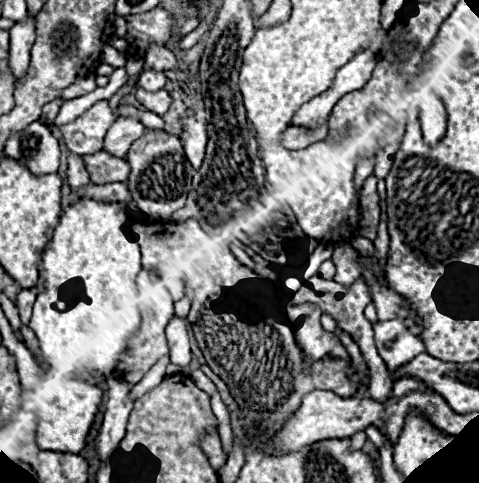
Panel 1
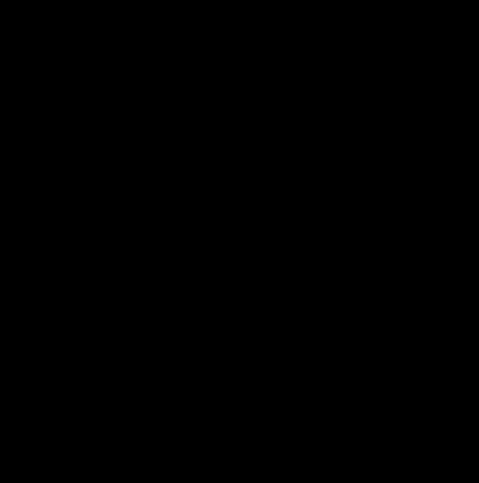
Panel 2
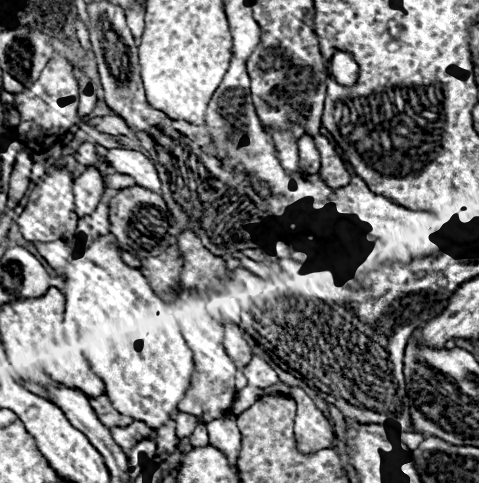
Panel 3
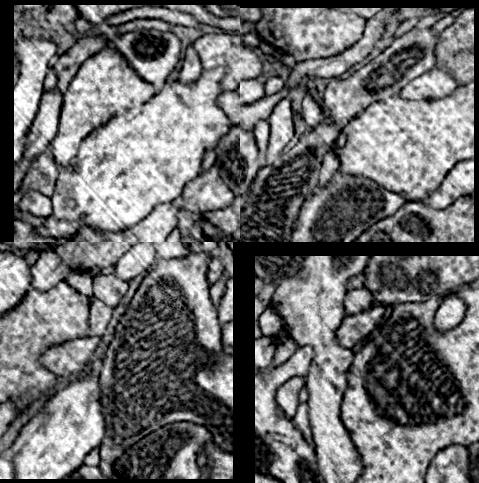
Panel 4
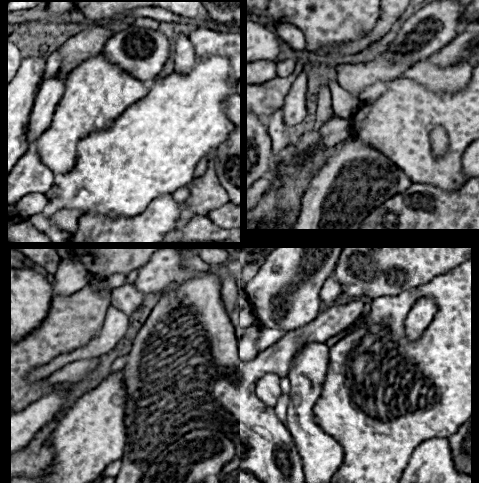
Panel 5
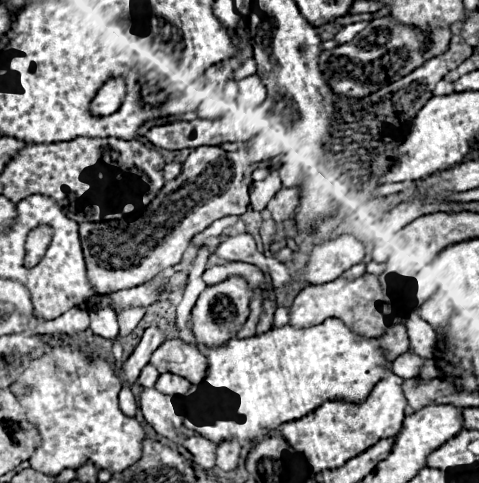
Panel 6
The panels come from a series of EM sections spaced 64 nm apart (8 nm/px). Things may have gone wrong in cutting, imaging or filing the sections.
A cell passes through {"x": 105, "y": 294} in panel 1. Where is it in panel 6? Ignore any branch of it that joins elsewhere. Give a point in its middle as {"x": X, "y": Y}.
{"x": 253, "y": 384}

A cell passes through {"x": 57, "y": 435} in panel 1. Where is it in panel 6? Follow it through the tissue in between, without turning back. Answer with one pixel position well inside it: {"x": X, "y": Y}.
{"x": 468, "y": 276}

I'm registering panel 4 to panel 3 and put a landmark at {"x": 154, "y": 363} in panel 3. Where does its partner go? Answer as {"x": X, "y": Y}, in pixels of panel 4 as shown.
{"x": 108, "y": 196}

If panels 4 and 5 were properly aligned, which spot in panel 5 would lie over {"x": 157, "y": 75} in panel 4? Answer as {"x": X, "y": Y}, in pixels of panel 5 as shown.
{"x": 151, "y": 72}

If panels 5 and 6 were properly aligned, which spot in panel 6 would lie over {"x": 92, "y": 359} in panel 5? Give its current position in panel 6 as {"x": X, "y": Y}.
{"x": 423, "y": 198}

